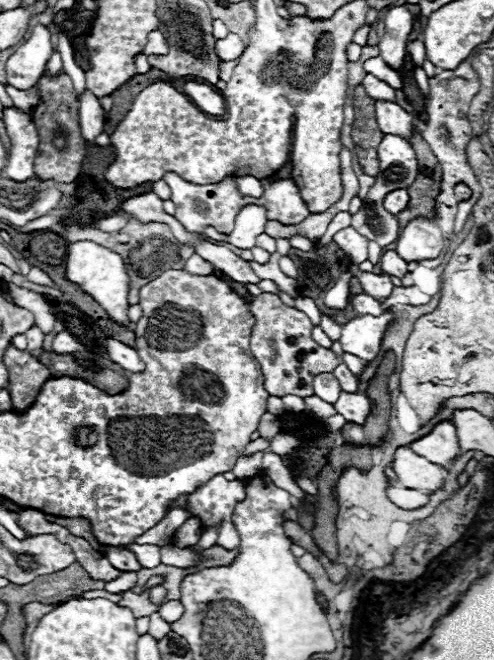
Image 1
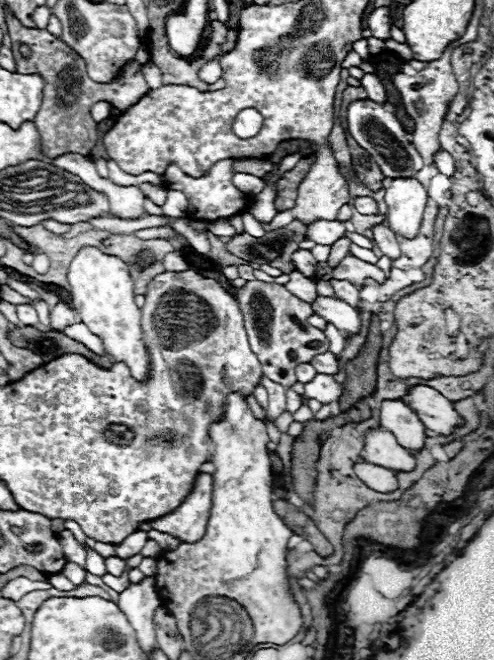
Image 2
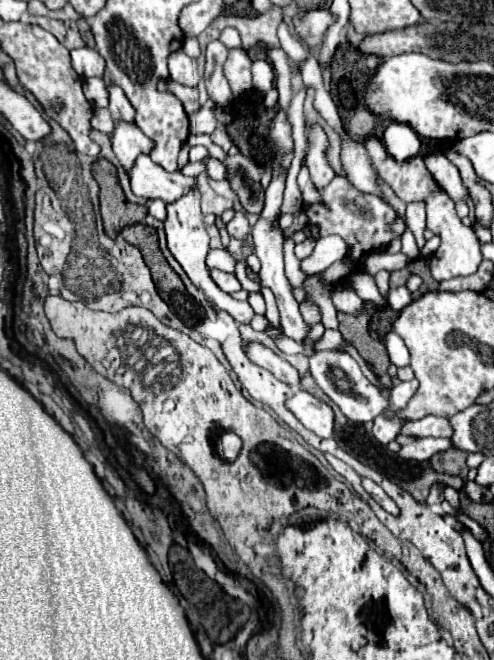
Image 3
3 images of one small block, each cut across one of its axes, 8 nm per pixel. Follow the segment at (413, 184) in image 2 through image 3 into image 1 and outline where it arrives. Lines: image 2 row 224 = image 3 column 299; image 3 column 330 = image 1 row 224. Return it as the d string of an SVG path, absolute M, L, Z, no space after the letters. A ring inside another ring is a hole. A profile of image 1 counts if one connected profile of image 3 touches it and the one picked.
M418 218L412 220L398 236L396 252L406 262L432 260L442 254L444 240L436 222Z

